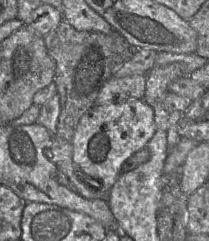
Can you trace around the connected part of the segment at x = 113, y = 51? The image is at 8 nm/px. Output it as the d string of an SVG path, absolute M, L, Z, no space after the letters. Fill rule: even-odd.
M65 20L43 39L47 52L56 65L54 83L60 96L60 115L53 139L72 143L79 120L95 106L95 100L103 85L115 71L135 55L138 49L143 48L130 44L117 31L110 34L78 31Z

